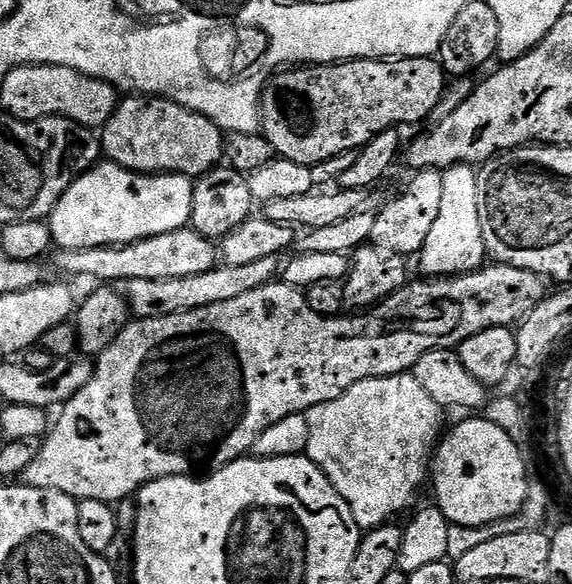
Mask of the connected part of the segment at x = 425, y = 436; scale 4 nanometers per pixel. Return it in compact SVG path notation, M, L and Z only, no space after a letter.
M414 372L365 379L349 387L345 395L308 409L306 414L309 419L306 456L331 480L341 499L349 503L349 511L353 511L353 519L357 519L363 531L388 524L414 499L423 480L426 477L428 480L435 451L444 432L445 410L429 396L429 391L425 391L421 383L417 383Z

